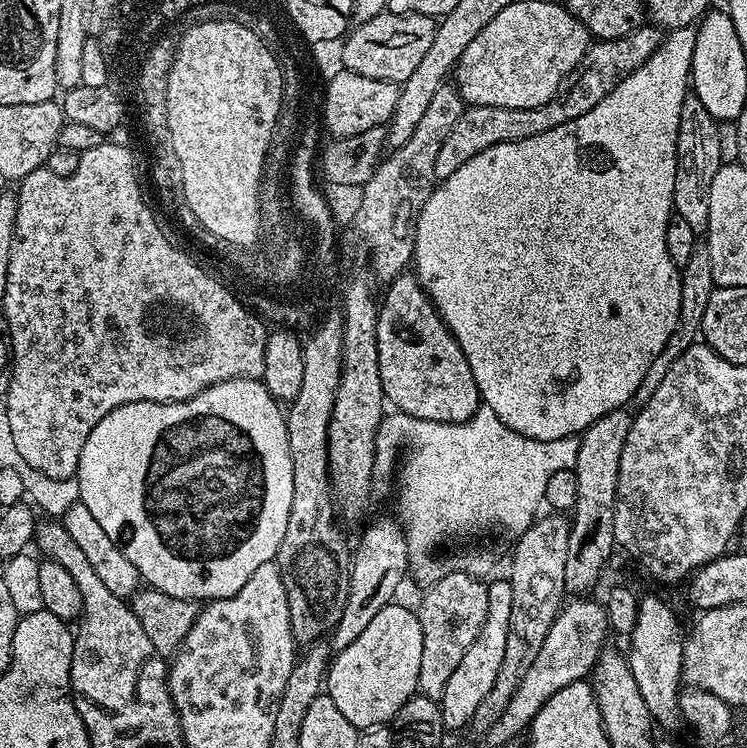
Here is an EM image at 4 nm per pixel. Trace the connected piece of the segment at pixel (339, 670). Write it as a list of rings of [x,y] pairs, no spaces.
[[[400,602],[382,606],[378,615],[346,646],[346,650],[336,652],[331,657],[326,677],[326,694],[334,698],[334,706],[342,710],[342,715],[358,730],[379,728],[395,721],[398,710],[406,706],[410,697],[418,692],[418,670],[422,667],[422,626],[415,611],[403,608]]]

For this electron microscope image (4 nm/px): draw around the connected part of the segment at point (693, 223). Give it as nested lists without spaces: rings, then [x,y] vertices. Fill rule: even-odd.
[[[693,95],[687,96],[682,106],[682,118],[678,126],[678,150],[676,151],[676,177],[672,207],[675,215],[692,227],[697,234],[703,233],[710,218],[710,182],[721,166],[719,158],[720,125]]]

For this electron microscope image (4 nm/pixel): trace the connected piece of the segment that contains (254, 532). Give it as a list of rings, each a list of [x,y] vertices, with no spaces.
[[[239,376],[226,382],[218,382],[199,392],[189,400],[179,400],[163,404],[162,402],[130,402],[110,410],[86,438],[75,474],[80,483],[80,503],[94,514],[102,530],[114,538],[114,542],[134,562],[141,581],[149,588],[162,590],[174,598],[211,602],[230,598],[250,582],[250,574],[258,566],[275,561],[276,551],[282,546],[282,534],[286,534],[286,522],[290,518],[290,502],[294,498],[294,466],[290,462],[290,442],[288,441],[288,422],[283,407],[266,390],[263,379]]]

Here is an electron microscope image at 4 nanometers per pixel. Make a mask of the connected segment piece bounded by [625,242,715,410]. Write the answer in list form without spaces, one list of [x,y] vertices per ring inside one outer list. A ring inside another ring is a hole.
[[[698,242],[694,248],[693,254],[690,256],[690,262],[681,269],[680,285],[682,286],[681,301],[679,302],[678,326],[674,328],[674,332],[670,334],[670,339],[666,342],[666,346],[662,348],[658,358],[654,358],[650,367],[646,370],[645,377],[638,384],[638,390],[634,390],[634,394],[627,400],[625,407],[630,410],[639,410],[650,402],[651,395],[658,390],[659,383],[666,378],[666,373],[673,366],[674,362],[682,356],[682,354],[694,344],[699,337],[702,317],[706,312],[707,301],[710,294],[715,288],[713,282],[713,274],[711,273],[711,261],[709,248],[707,243]]]

